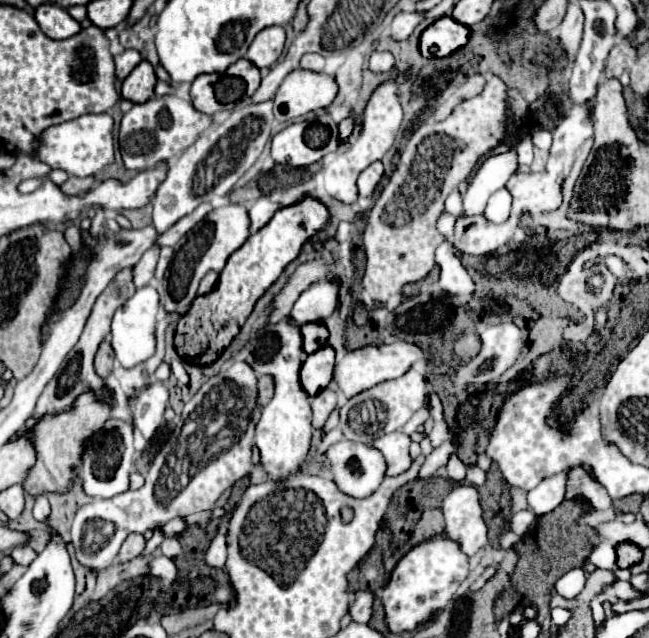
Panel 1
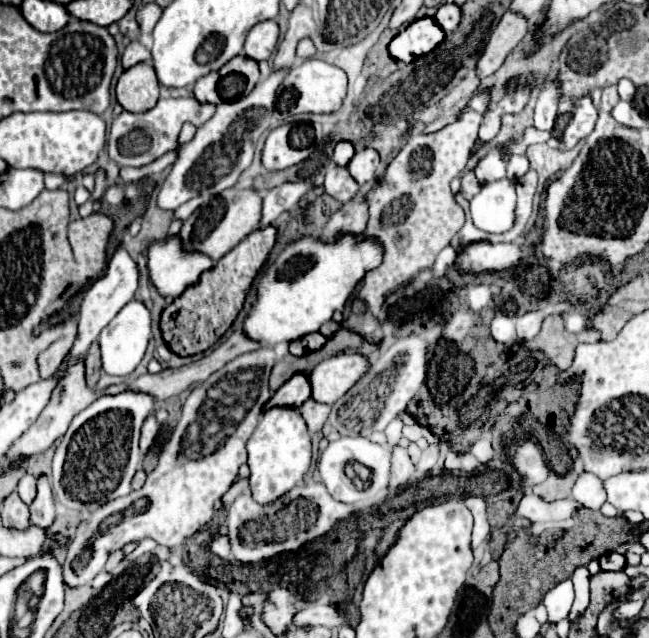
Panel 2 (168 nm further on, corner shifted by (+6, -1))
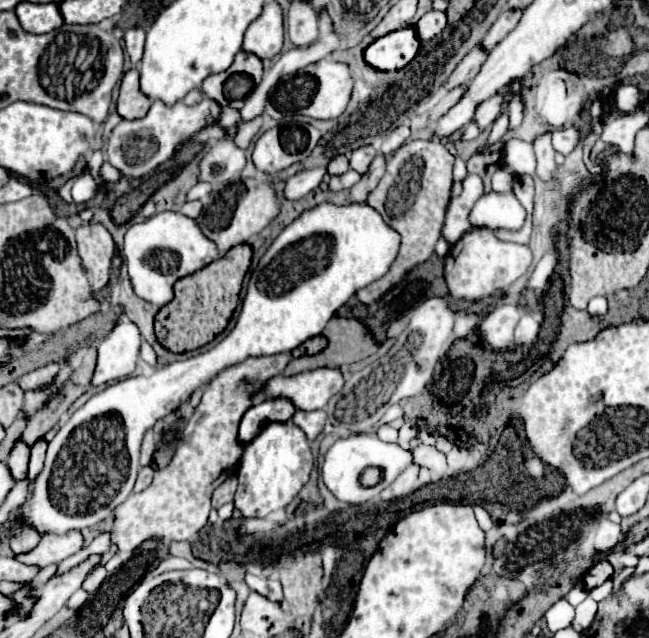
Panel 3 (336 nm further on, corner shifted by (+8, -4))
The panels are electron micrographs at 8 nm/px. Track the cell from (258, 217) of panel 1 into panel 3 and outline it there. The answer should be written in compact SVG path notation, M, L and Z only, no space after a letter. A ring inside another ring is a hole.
M313 167L313 169L303 169L299 173L295 173L293 177L287 179L287 185L285 185L285 199L301 199L305 197L307 193L311 193L313 189L319 187L323 175L325 175L325 167Z

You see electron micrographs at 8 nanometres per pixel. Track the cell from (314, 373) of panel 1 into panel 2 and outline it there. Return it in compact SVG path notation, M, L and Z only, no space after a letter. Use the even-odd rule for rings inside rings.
M297 372L273 394L273 398L269 400L269 404L265 408L271 408L271 406L299 408L309 396L311 396L311 382L309 382L307 374Z

